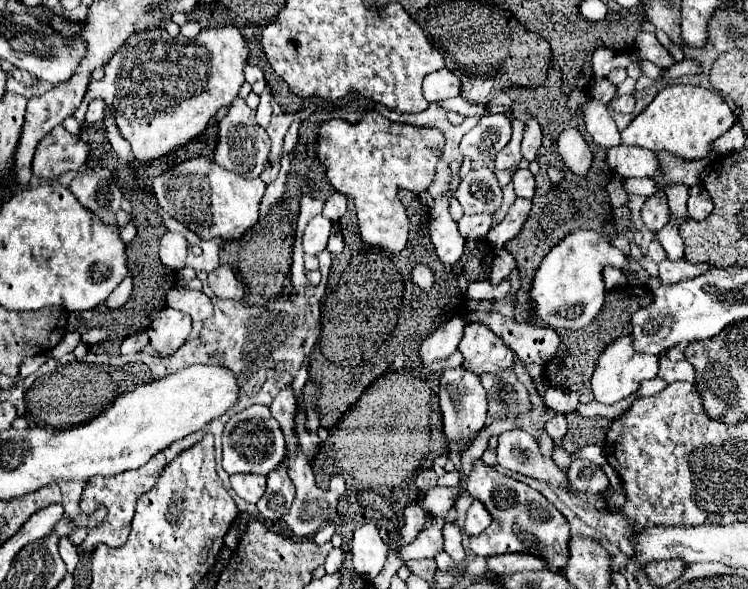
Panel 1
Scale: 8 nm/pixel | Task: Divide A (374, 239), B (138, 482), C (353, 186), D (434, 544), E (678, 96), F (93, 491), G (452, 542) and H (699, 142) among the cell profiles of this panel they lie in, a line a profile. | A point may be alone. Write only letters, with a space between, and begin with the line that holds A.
A C
B F
D
E H
G

